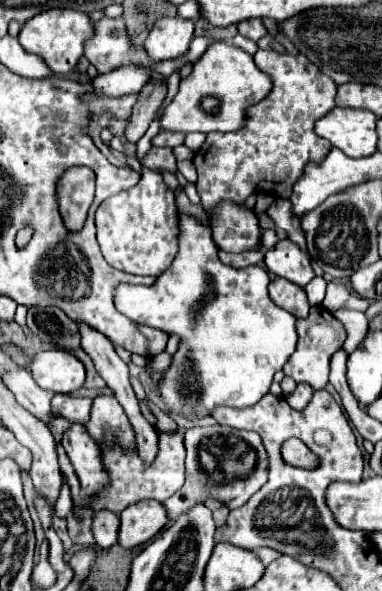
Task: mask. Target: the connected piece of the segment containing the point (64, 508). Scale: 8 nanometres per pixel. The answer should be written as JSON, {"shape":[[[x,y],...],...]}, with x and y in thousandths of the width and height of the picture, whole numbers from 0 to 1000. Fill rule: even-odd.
{"shape":[[[165,807],[160,834],[154,834],[154,844],[149,844],[149,851],[144,851],[144,868],[149,868],[154,875],[175,875],[181,861],[186,861],[186,834],[181,834],[181,817],[175,817],[175,810]]]}

